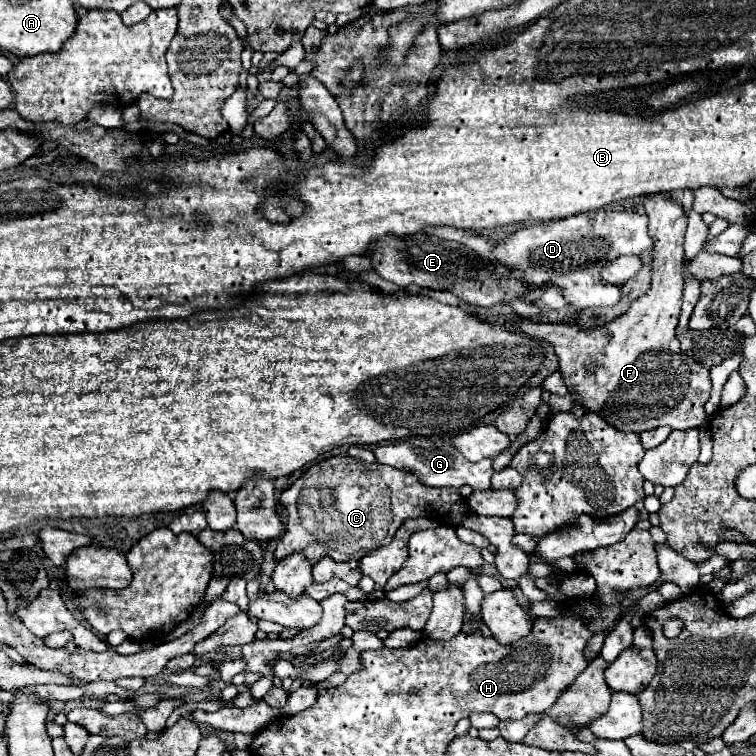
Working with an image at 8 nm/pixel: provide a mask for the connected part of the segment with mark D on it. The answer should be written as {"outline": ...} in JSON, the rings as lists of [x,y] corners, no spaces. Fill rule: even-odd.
{"outline":[[[587,211],[579,213],[567,219],[559,221],[545,221],[545,223],[535,223],[529,227],[519,229],[517,233],[509,235],[505,241],[501,241],[493,249],[493,257],[503,263],[505,267],[519,271],[521,279],[533,287],[553,283],[555,287],[563,287],[563,295],[569,305],[573,305],[577,311],[585,307],[609,307],[617,305],[621,299],[621,289],[601,281],[601,267],[605,267],[609,261],[617,259],[619,255],[639,255],[641,251],[653,247],[653,239],[649,237],[649,219],[645,213],[639,211]]]}

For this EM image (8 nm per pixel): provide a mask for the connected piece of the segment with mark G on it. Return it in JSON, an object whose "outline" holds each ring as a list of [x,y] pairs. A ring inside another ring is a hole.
{"outline":[[[415,437],[415,443],[413,443],[413,441],[403,439],[403,441],[379,445],[375,449],[375,457],[377,457],[377,463],[385,463],[385,465],[391,465],[395,469],[407,471],[407,473],[419,477],[419,481],[423,481],[431,487],[457,487],[459,489],[463,485],[469,485],[473,491],[491,489],[491,475],[493,475],[491,459],[471,463],[449,441],[443,443],[441,439]]]}

